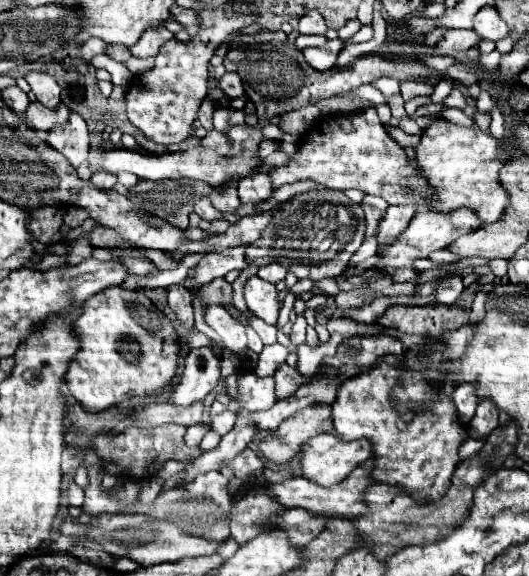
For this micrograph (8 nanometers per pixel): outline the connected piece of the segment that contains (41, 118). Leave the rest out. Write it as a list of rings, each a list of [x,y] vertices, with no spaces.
[[[31,102],[23,114],[23,120],[25,120],[25,126],[27,128],[33,128],[33,130],[49,130],[53,128],[55,124],[65,124],[69,116],[69,108],[61,104],[59,112],[51,112],[49,108],[45,108],[43,104],[39,102]]]

